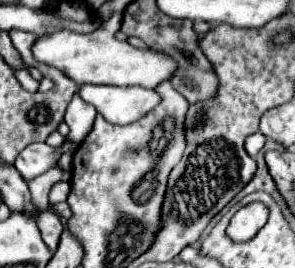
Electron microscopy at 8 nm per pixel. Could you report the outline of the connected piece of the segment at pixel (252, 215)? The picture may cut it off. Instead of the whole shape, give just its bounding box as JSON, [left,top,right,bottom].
[227,203,269,241]

